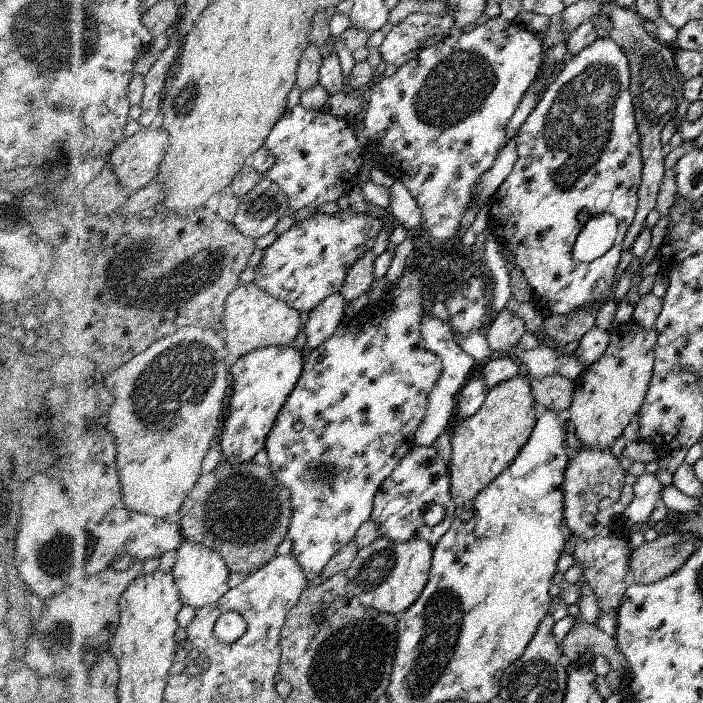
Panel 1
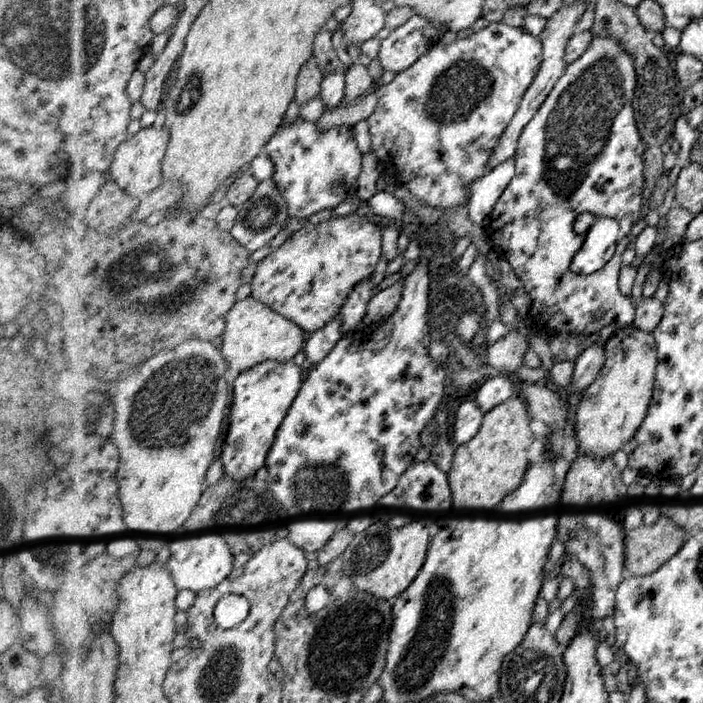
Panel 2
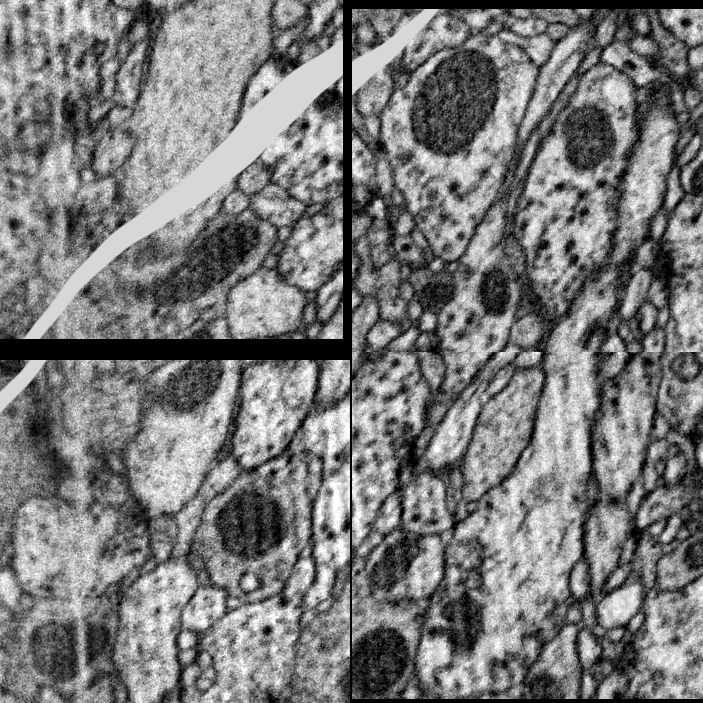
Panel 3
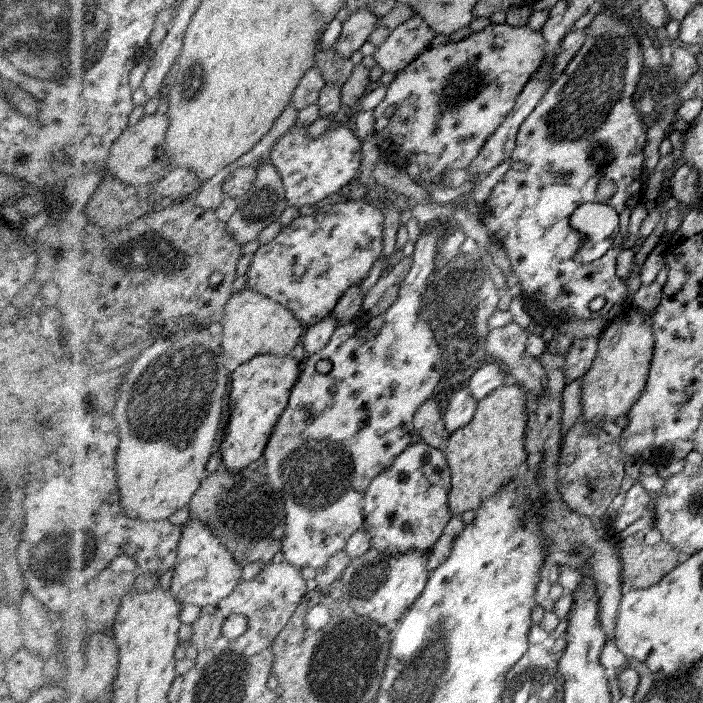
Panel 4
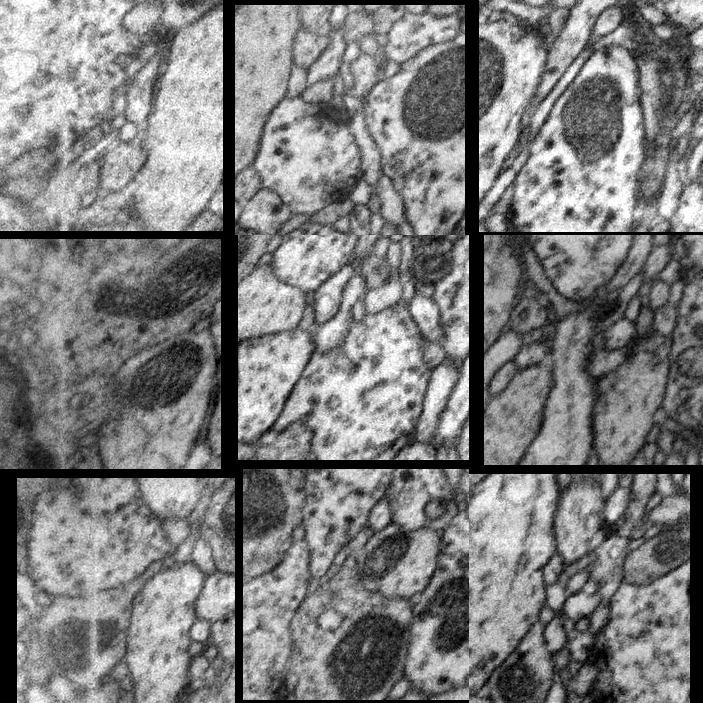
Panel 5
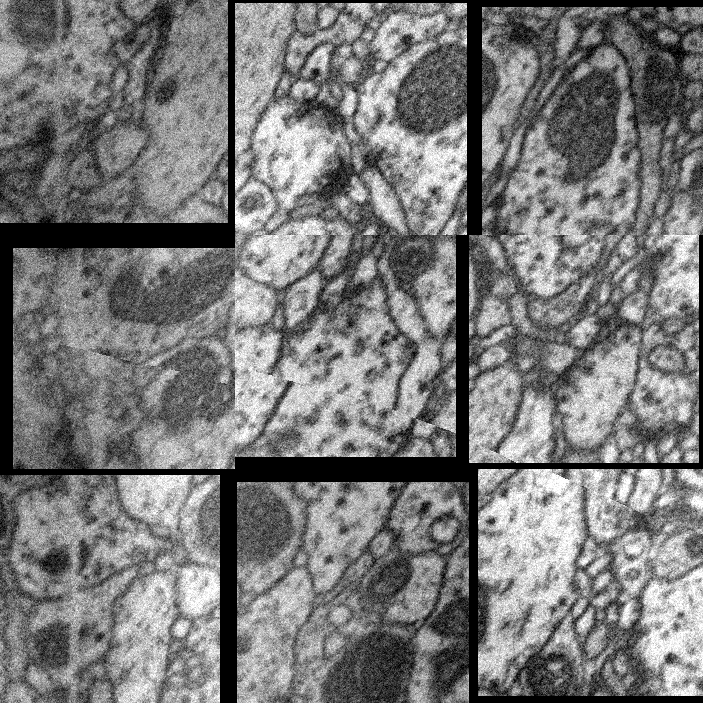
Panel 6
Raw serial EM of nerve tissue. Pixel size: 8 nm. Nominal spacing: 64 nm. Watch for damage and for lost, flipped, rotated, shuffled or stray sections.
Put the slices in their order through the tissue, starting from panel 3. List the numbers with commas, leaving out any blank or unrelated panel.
3, 5, 6, 1, 2, 4

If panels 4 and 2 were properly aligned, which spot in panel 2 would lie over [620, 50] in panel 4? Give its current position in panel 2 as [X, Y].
[621, 56]

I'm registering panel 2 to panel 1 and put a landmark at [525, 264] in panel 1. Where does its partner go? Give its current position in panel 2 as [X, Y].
[526, 276]

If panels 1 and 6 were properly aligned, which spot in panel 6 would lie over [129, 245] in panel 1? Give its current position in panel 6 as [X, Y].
[131, 255]

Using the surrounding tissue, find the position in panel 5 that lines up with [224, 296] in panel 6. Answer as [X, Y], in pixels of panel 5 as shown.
[208, 291]

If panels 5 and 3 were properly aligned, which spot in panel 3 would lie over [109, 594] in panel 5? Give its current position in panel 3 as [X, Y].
[97, 600]

